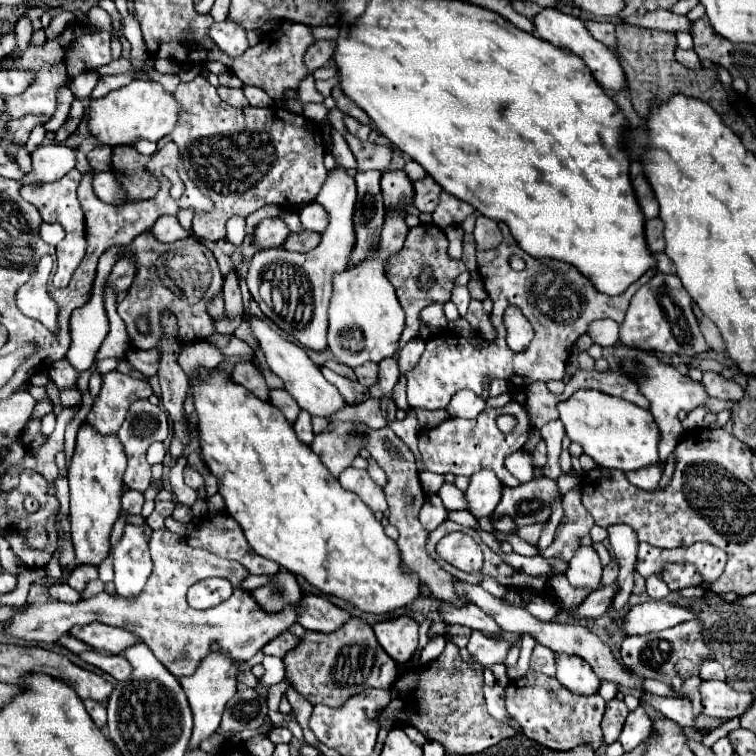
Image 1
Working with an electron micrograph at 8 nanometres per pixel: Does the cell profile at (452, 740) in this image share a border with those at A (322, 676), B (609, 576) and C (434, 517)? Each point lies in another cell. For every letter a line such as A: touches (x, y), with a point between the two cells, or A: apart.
A: touches (395, 682)
B: apart
C: apart

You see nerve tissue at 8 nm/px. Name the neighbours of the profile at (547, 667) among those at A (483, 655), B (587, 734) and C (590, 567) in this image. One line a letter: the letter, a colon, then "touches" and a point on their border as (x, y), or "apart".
A: apart
B: touches (543, 674)
C: apart

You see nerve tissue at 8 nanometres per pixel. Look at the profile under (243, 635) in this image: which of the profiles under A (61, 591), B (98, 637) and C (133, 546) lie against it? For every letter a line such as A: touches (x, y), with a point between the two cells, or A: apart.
A: touches (67, 603)
B: touches (110, 626)
C: touches (148, 577)

